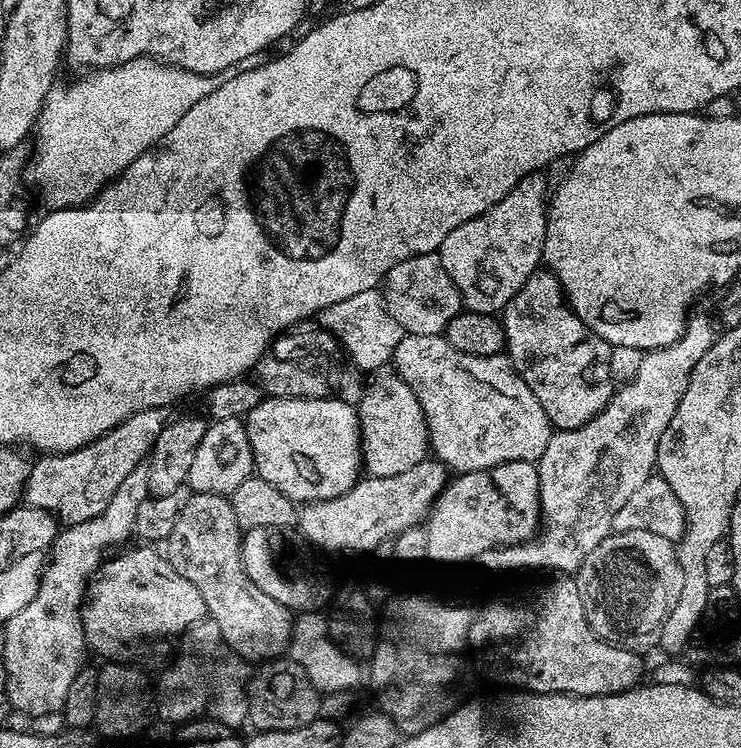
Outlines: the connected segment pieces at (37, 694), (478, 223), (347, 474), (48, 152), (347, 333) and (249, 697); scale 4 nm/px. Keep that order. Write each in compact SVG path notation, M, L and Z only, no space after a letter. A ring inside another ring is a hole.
M147 463L139 464L114 490L114 498L94 518L81 524L65 527L57 535L44 565L38 592L28 606L18 610L14 618L4 625L4 656L6 666L6 690L8 702L13 709L33 718L59 713L66 702L66 694L74 683L78 670L85 667L84 627L80 608L88 582L96 569L104 563L115 544L127 545L134 536L134 518L140 503L149 496Z
M540 174L523 176L502 202L446 234L438 255L446 274L458 286L467 311L503 313L510 298L541 267L550 203L550 184L548 188L542 177Z
M290 398L261 399L254 410L246 417L246 427L252 451L252 467L270 486L278 486L297 502L329 500L346 494L362 476L362 457L360 455L360 417L351 404L335 398L323 400L291 400Z
M139 56L125 64L113 68L98 68L89 71L81 80L73 84L56 82L45 96L40 114L34 127L36 149L32 152L32 160L27 165L27 175L32 175L36 188L40 191L40 200L45 209L79 208L88 203L112 183L120 173L134 162L147 148L170 134L182 114L190 110L206 98L220 84L221 77L194 74L185 68L175 68L165 64L163 60L153 60L151 56Z
M380 288L362 290L362 294L353 294L350 298L342 298L342 302L334 302L334 306L326 306L318 314L318 324L325 332L334 337L337 345L343 351L344 348L348 351L347 359L365 374L371 374L378 368L391 365L394 350L398 350L398 342L402 342L402 338L406 334L404 328L398 326L398 322L394 322L394 314L390 314Z
M277 658L261 663L252 676L248 688L246 684L247 719L252 720L252 728L257 732L266 730L294 730L306 726L321 715L321 693L306 676L306 670L290 658Z

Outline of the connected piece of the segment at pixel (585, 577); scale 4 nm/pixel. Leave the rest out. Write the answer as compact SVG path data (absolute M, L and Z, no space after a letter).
M650 530L613 531L580 563L574 579L582 594L582 610L586 610L586 622L598 638L618 645L631 652L648 654L658 644L658 633L665 618L674 610L682 590L682 566L678 562L677 545L662 538L662 534L650 534Z

